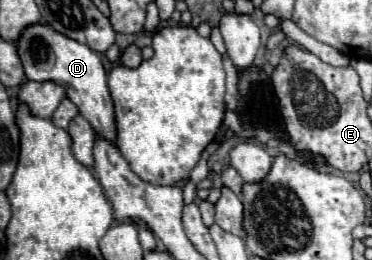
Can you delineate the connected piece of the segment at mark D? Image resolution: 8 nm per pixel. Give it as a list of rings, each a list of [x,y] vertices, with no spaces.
[[[31,25],[27,27],[17,41],[19,57],[25,67],[27,79],[33,81],[55,81],[67,89],[67,97],[77,105],[79,113],[91,123],[101,139],[115,141],[115,109],[107,89],[107,73],[103,69],[101,59],[87,47],[81,45],[47,25]]]

